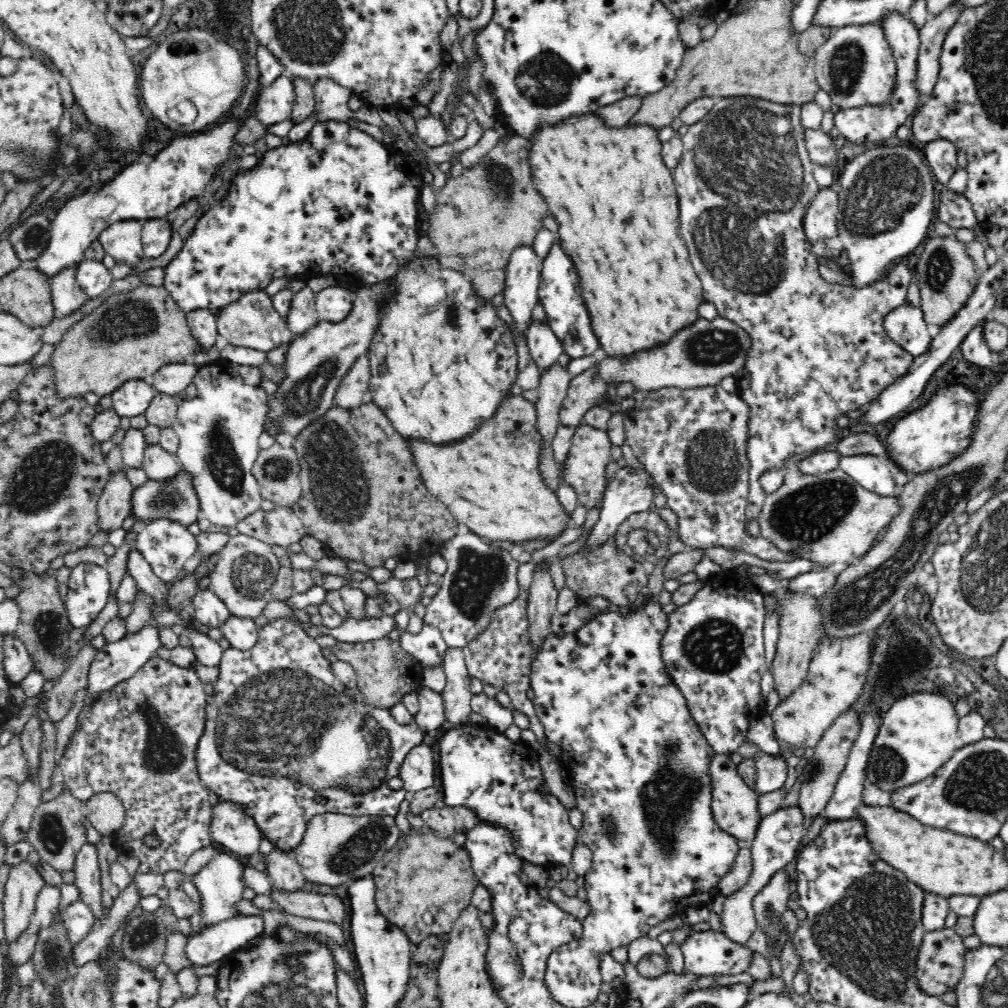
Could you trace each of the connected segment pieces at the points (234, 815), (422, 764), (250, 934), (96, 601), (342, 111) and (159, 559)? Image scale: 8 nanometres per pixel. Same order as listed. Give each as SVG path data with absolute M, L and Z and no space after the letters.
M215 798L210 835L230 850L230 854L248 856L258 852L263 835L254 818L242 806L230 800Z
M420 744L410 750L400 766L399 777L404 781L404 789L408 795L434 786L434 752L429 745Z
M243 915L224 920L216 926L206 927L193 935L186 944L186 960L189 966L210 966L223 960L228 954L248 945L253 937L262 933L262 915Z
M82 563L71 569L68 579L68 592L63 602L66 608L67 617L71 630L87 628L92 621L105 607L108 600L108 590L110 590L110 580L106 568L102 568L94 563Z
M324 77L313 82L313 91L319 122L334 120L346 123L346 120L352 116L352 110L346 103L351 94L349 88L339 85L330 77Z
M165 518L142 526L136 539L138 551L162 581L171 581L197 552L195 536L187 527Z

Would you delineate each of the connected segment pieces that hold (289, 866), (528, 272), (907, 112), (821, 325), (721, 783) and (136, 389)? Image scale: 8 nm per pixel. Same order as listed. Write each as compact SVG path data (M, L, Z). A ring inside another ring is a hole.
M274 849L267 857L265 873L273 889L278 892L298 892L307 882L298 867L298 862L291 854L284 854Z
M518 246L511 253L509 263L505 266L505 281L502 293L503 305L506 306L510 314L510 332L514 337L514 344L518 344L518 339L525 339L526 332L533 324L532 310L539 299L537 292L540 286L540 274L542 272L543 262L538 259L531 246Z
M899 14L886 16L880 25L886 33L896 63L896 74L894 84L891 86L889 97L883 103L877 105L860 105L850 108L840 108L835 113L834 123L847 140L854 145L870 144L870 142L884 143L888 138L896 134L896 130L902 126L909 126L918 112L920 102L920 89L916 87L918 78L918 50L920 48L919 29Z
M718 98L707 112L708 114L696 124L690 125L686 134L681 136L683 142L682 158L672 170L679 202L679 233L690 248L690 260L692 260L693 269L696 270L698 278L702 280L702 298L715 304L720 318L726 318L736 323L750 337L750 350L748 350L746 362L744 362L742 370L734 375L737 385L736 392L740 394L740 399L748 405L749 409L745 442L745 455L748 463L750 463L746 520L749 517L757 519L767 495L759 484L759 478L764 472L768 472L770 468L784 468L784 460L788 456L799 456L802 452L810 452L810 450L826 446L828 442L831 443L834 440L834 432L838 428L834 425L834 418L847 410L859 410L868 401L874 400L882 388L892 384L896 378L910 368L910 364L914 362L915 358L912 354L906 353L898 344L892 342L889 337L886 337L886 332L882 327L886 314L906 301L907 290L914 272L910 271L905 262L894 263L885 275L862 288L830 283L818 271L821 260L812 252L812 241L808 239L808 235L804 231L802 220L804 220L808 207L820 187L813 177L812 167L814 164L811 164L805 147L805 129L800 121L800 111L799 105L770 102L762 98Z
M714 753L707 766L707 775L710 779L710 794L712 796L712 815L718 827L735 839L754 840L756 828L762 817L758 815L759 793L749 787L738 774L737 766L729 755Z
M132 380L126 382L112 395L114 413L122 418L132 418L145 414L156 391L150 386L149 380Z

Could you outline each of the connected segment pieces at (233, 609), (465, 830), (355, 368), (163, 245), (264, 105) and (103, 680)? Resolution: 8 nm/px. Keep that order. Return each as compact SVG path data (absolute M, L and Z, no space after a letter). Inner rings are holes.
M243 534L230 537L219 555L207 580L208 588L222 600L231 616L258 618L266 606L275 600L271 589L280 568L279 559L270 550L270 545Z
M432 808L421 813L425 826L440 840L452 841L456 835L468 835L478 824L474 812L464 808Z
M363 356L350 368L340 381L333 407L342 410L359 408L364 402L364 396L369 392L370 364L367 356Z
M165 218L141 222L143 257L151 259L162 256L168 248L171 236L172 229Z
M290 75L280 76L264 87L255 102L255 116L270 127L292 115L295 101L294 87Z
M160 624L144 625L138 632L128 633L116 642L107 642L98 649L89 668L88 684L89 695L86 703L90 703L106 689L133 675L145 662L156 655L161 647Z

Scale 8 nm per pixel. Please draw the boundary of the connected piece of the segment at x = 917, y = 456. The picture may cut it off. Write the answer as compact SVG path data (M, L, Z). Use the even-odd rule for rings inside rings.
M962 384L944 388L928 404L899 416L886 439L886 447L899 466L916 474L942 468L965 454L974 442L972 438L980 424L978 412L983 401L982 392L976 388Z

